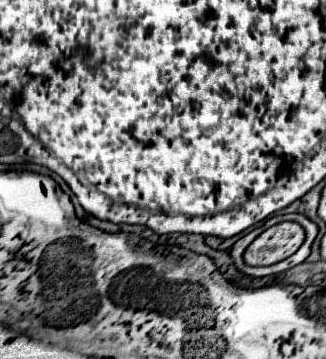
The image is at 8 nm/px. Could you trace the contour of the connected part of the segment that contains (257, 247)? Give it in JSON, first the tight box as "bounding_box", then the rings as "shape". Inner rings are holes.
{"bounding_box":[245,222,305,266],"shape":[[[279,222],[267,228],[245,250],[245,262],[249,266],[277,264],[295,254],[305,240],[305,230],[295,222]]]}

